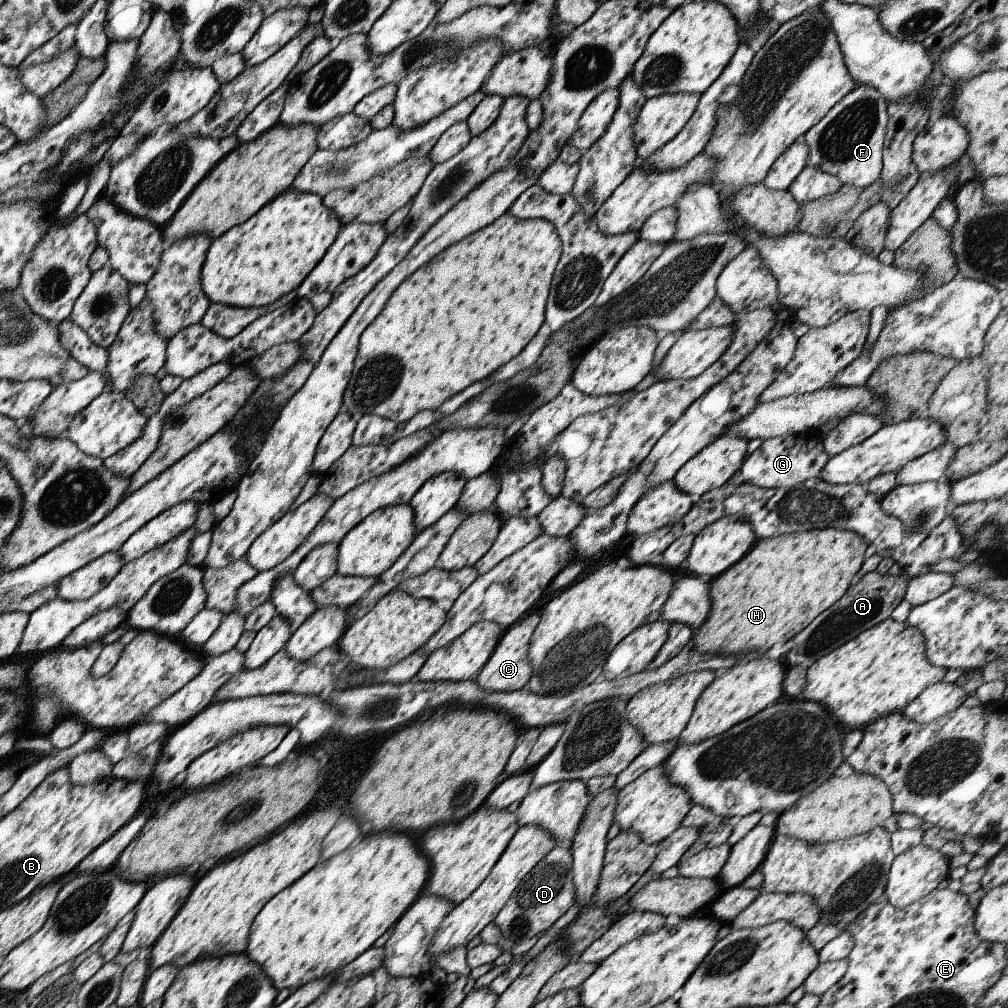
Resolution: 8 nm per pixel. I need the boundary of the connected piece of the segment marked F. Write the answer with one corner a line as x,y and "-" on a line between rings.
858,84
804,135
809,146
807,164
838,176
844,185
858,188
866,188
880,179
889,119
887,105
876,87

